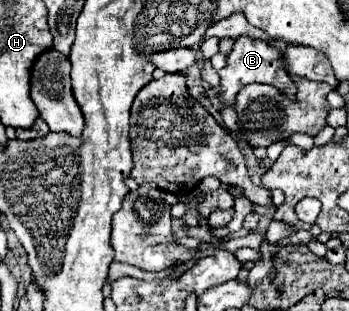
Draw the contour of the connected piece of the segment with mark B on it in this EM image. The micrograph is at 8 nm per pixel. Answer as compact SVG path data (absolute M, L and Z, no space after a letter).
M242 36L234 42L234 48L232 52L226 56L226 66L218 72L220 74L220 84L218 84L218 90L216 88L210 88L204 92L204 96L210 100L210 104L220 112L224 106L236 106L236 94L246 86L246 84L254 84L254 82L260 82L260 84L270 84L270 86L276 86L282 94L286 94L288 98L296 98L296 84L292 82L290 74L286 72L284 64L282 64L282 52L276 50L274 46L270 46L268 42L264 40L254 40L254 38L248 38L248 36Z

